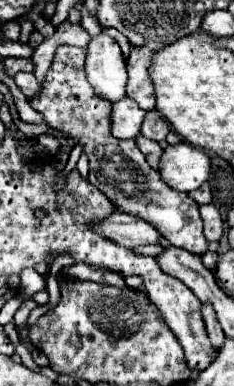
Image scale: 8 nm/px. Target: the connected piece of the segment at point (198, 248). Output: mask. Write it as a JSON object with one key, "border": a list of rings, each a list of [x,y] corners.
{"border":[[[60,45],[44,79],[44,89],[36,99],[30,101],[30,105],[44,115],[46,123],[52,129],[62,131],[68,139],[74,139],[78,145],[82,145],[82,151],[88,155],[90,161],[88,181],[96,189],[100,189],[116,205],[116,209],[138,215],[140,219],[156,227],[174,247],[182,247],[196,255],[206,253],[208,241],[202,233],[202,219],[196,201],[192,201],[186,193],[168,187],[162,181],[160,173],[148,165],[134,139],[120,141],[112,137],[112,105],[98,97],[90,87],[84,73],[84,59],[86,49]]]}

